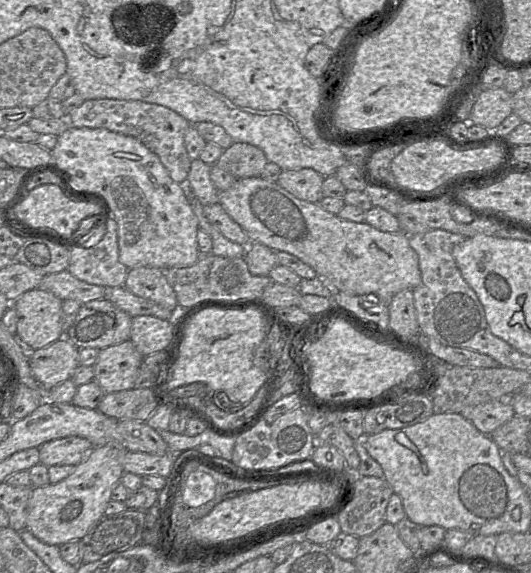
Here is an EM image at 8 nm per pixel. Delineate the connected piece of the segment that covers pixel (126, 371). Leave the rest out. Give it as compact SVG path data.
M130 340L118 345L101 349L94 369L94 380L105 393L113 393L134 388L143 356L137 351Z

